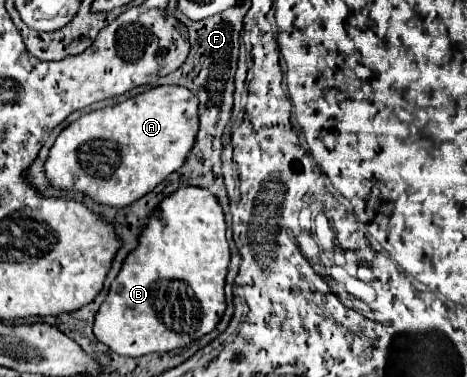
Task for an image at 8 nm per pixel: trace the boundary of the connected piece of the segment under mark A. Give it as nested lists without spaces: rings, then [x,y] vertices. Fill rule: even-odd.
[[[160,85],[138,93],[112,107],[102,107],[82,115],[70,123],[56,139],[46,161],[46,177],[54,187],[80,191],[94,201],[110,207],[126,207],[136,199],[150,193],[170,173],[178,171],[190,149],[194,147],[198,133],[198,97],[182,85]]]

